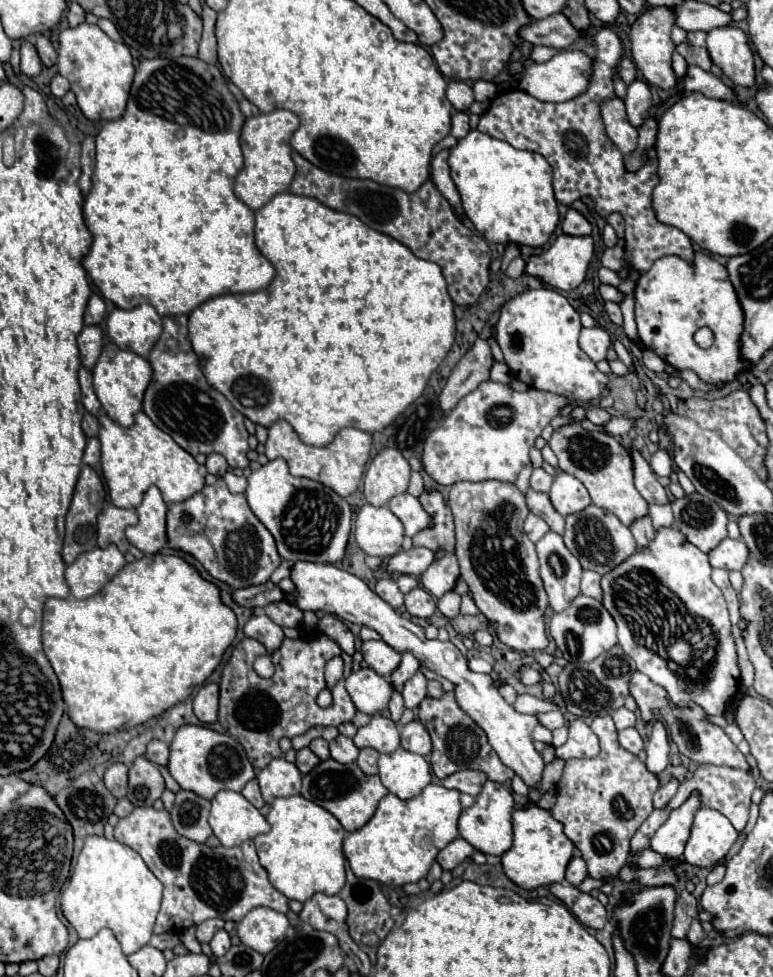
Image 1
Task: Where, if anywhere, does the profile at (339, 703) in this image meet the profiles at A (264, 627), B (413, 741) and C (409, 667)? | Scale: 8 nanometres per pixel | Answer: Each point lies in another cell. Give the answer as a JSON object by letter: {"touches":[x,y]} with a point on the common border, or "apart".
{"A":{"touches":[264,644]},"B":"apart","C":"apart"}

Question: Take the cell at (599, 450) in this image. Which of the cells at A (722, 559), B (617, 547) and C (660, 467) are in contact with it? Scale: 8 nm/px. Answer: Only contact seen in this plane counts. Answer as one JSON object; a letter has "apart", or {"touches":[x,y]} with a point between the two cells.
{"A":"apart","B":{"touches":[611,512]},"C":"apart"}

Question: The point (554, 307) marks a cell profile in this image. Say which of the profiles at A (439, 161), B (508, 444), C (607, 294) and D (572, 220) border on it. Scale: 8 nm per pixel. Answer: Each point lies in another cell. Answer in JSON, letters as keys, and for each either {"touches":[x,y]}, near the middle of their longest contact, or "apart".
{"A":"apart","B":{"touches":[551,392]},"C":"apart","D":"apart"}

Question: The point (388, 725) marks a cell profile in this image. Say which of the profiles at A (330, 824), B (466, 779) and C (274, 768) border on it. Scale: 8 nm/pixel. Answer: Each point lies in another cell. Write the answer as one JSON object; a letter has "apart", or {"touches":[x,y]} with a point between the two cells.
{"A":"apart","B":"apart","C":"apart"}

